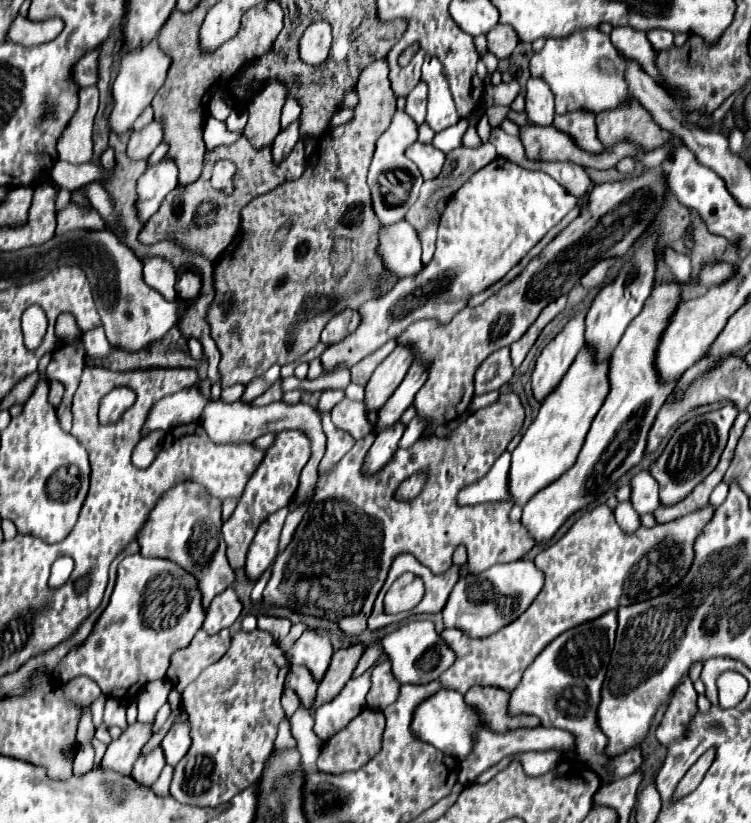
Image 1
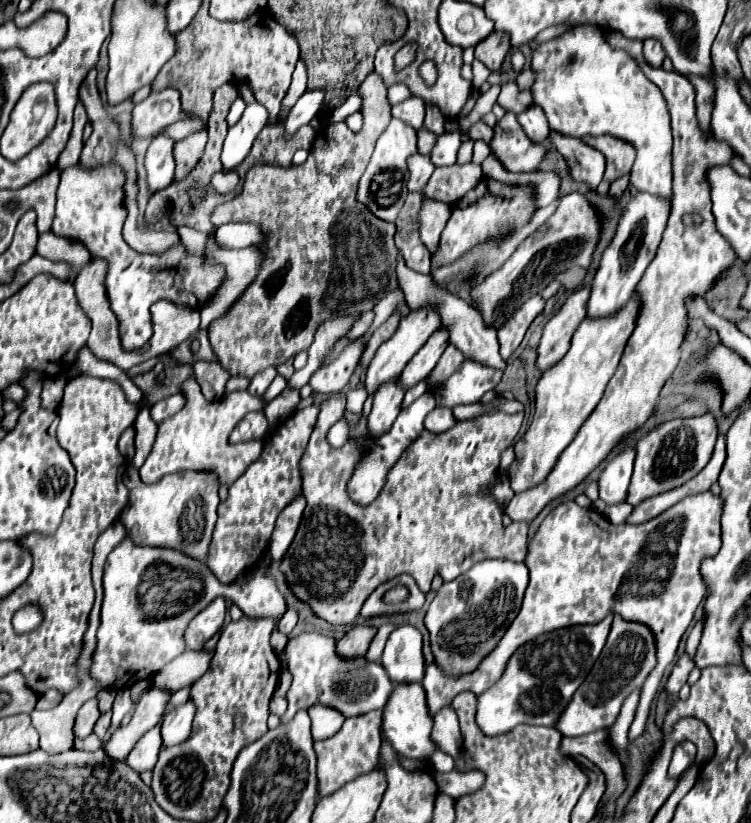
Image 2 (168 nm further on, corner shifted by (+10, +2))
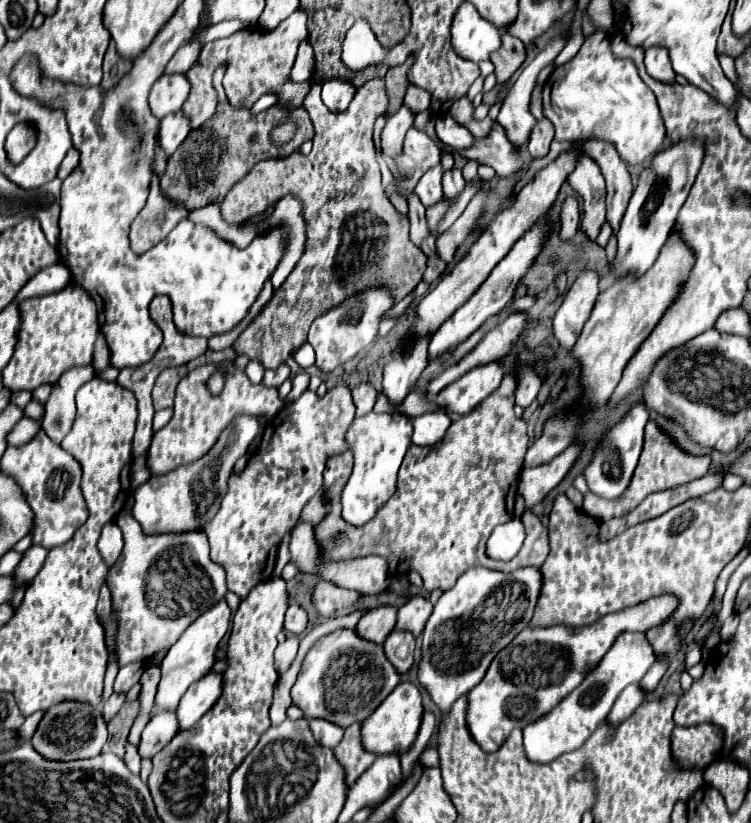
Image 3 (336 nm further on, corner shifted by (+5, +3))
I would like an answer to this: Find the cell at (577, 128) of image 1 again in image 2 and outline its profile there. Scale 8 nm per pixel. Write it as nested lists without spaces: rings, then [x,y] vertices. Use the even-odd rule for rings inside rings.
[[[550,132],[548,140],[556,146],[556,150],[566,158],[572,178],[580,182],[588,182],[592,188],[596,188],[602,182],[606,158],[596,148],[582,142],[582,138],[568,138],[564,134]]]

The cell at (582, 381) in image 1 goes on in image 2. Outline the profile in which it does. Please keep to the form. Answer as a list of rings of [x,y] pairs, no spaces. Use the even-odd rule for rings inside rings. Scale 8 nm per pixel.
[[[632,296],[632,300],[620,310],[620,314],[614,314],[610,318],[584,318],[584,322],[574,332],[572,346],[566,356],[550,370],[546,370],[538,380],[532,424],[528,426],[526,434],[514,444],[516,458],[508,468],[510,486],[516,494],[546,480],[560,454],[574,440],[584,420],[600,402],[604,388],[620,362],[626,340],[634,330],[634,320],[638,316],[636,304],[638,300],[636,296]]]

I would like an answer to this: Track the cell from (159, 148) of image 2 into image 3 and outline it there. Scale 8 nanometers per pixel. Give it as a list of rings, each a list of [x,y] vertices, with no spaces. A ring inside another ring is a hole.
[[[177,111],[173,115],[167,115],[161,119],[159,129],[159,145],[165,153],[175,153],[175,149],[185,141],[185,137],[191,131],[191,121],[185,117],[183,111]]]

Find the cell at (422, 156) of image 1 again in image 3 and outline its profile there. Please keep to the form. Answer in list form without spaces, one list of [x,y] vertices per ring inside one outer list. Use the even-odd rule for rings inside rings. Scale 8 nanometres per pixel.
[[[437,165],[437,167],[425,171],[423,177],[419,179],[419,183],[415,185],[415,195],[421,199],[421,203],[425,207],[431,207],[443,199],[441,175],[443,175],[443,169],[441,169],[441,165]]]

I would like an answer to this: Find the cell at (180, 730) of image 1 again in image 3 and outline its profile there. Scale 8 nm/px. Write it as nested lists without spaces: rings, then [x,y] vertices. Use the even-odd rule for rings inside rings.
[[[207,673],[205,677],[195,681],[187,689],[175,711],[179,727],[183,729],[193,727],[203,717],[203,713],[207,713],[215,705],[221,693],[223,693],[223,673]]]

